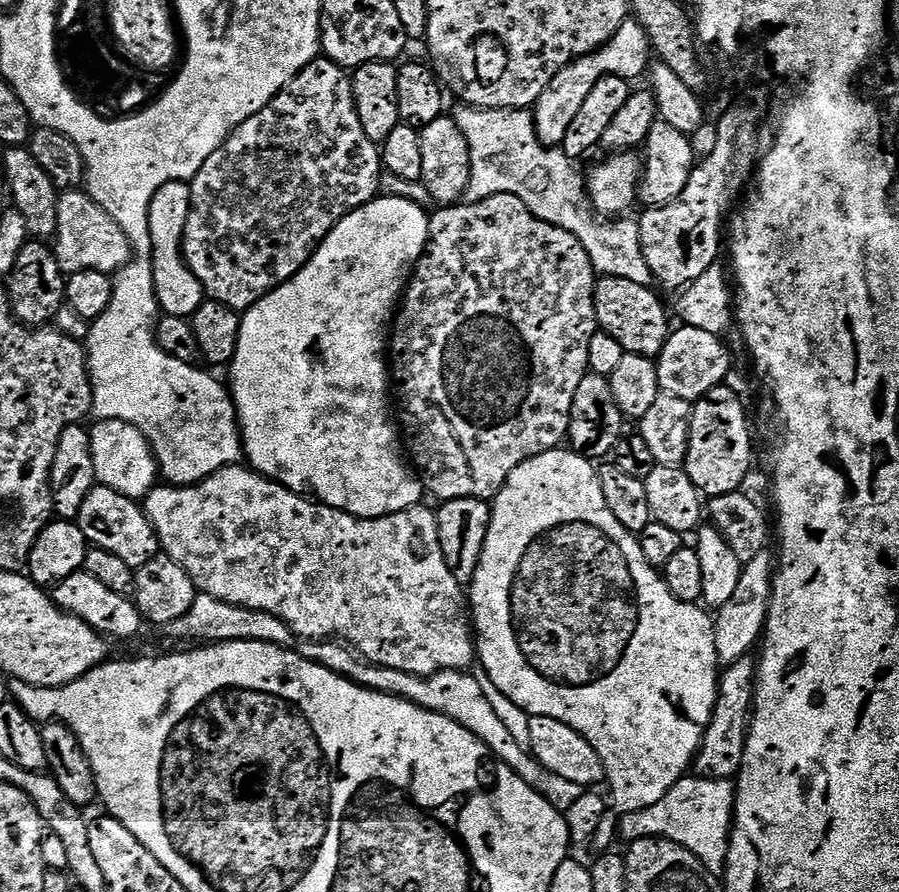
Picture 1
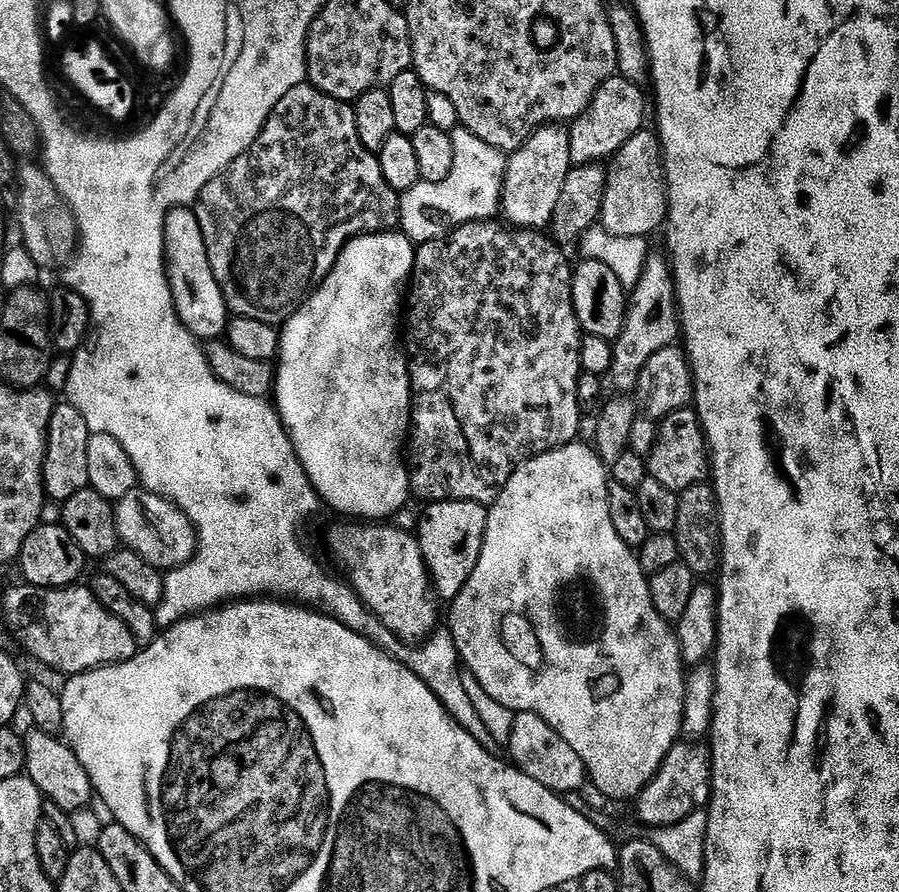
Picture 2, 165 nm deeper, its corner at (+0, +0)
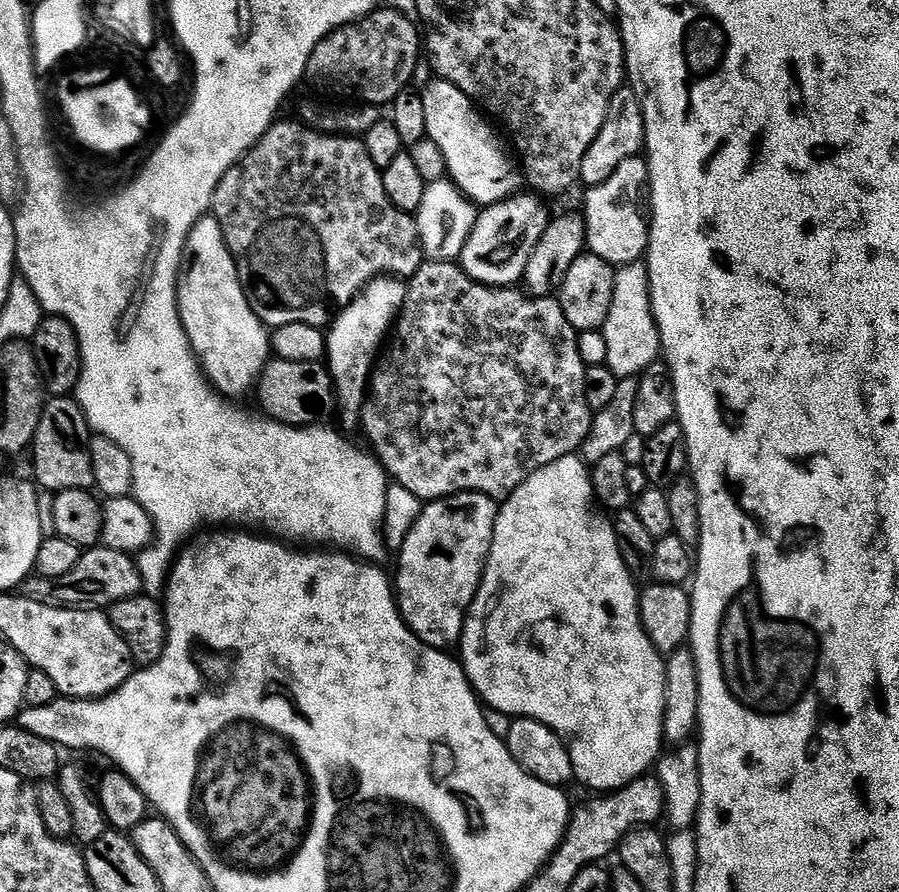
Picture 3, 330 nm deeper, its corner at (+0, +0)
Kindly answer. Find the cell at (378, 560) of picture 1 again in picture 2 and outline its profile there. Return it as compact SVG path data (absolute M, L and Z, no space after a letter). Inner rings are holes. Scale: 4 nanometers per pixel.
M340 522L328 532L328 548L344 563L348 571L347 579L352 589L366 607L379 618L387 628L404 642L423 642L437 631L436 619L440 612L436 609L438 597L432 586L432 578L420 549L420 541L415 535L400 528L387 528L384 522Z

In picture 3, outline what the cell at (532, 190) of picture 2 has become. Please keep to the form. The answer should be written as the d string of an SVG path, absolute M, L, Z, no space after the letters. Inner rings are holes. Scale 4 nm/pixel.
M522 192L479 211L482 213L472 225L460 255L460 265L472 280L488 287L513 287L523 279L529 258L550 221L550 213L534 196Z

